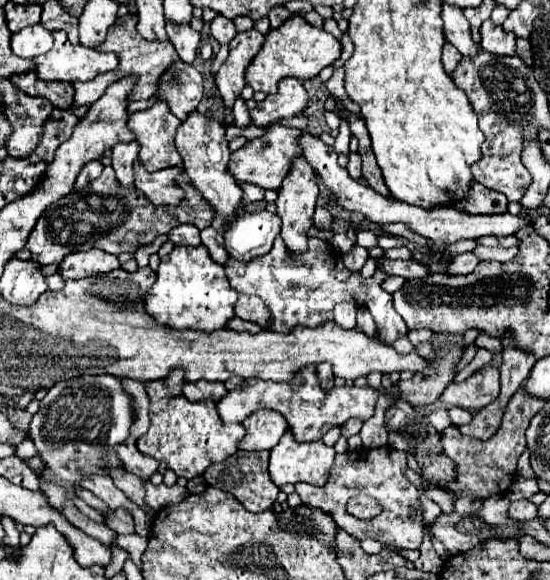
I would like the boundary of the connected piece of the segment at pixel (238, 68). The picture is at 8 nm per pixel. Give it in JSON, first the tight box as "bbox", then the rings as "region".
{"bbox":[216,29,264,125],"region":[[[250,29],[246,33],[238,33],[230,43],[230,55],[224,61],[224,65],[216,73],[216,85],[224,101],[224,125],[234,123],[232,105],[240,97],[242,89],[246,87],[246,67],[250,61],[258,55],[258,51],[264,45],[264,35],[256,29]]]}

